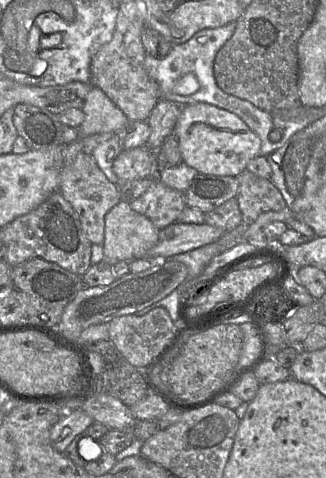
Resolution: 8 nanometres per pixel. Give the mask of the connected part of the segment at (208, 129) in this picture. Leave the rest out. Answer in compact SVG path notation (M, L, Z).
M195 103L182 107L174 126L182 160L200 174L237 177L248 162L260 155L261 140L237 115L208 103Z

